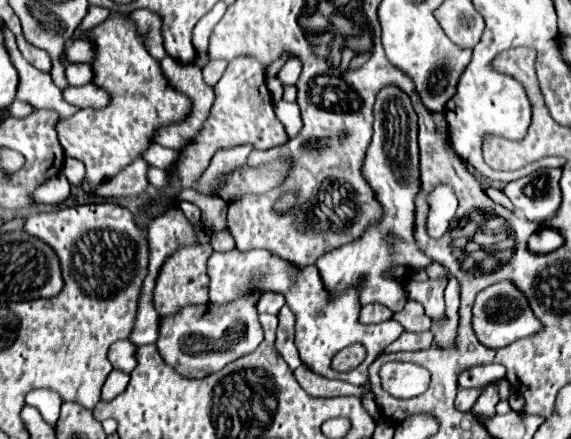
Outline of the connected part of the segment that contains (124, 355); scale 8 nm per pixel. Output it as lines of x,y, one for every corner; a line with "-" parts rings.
116,341
108,351
108,359
114,369
130,375
132,369
136,367
134,351
136,351
136,347
130,341

